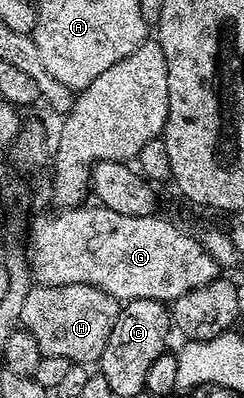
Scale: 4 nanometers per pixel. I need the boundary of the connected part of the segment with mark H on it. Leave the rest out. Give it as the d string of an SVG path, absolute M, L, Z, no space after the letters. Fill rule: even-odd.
M73 284L66 288L66 300L54 292L41 292L37 286L31 287L28 298L24 298L24 310L20 321L21 327L36 338L38 349L43 357L55 356L68 358L75 364L90 366L90 363L101 361L108 334L120 311L119 301L113 300L99 288L90 284Z

